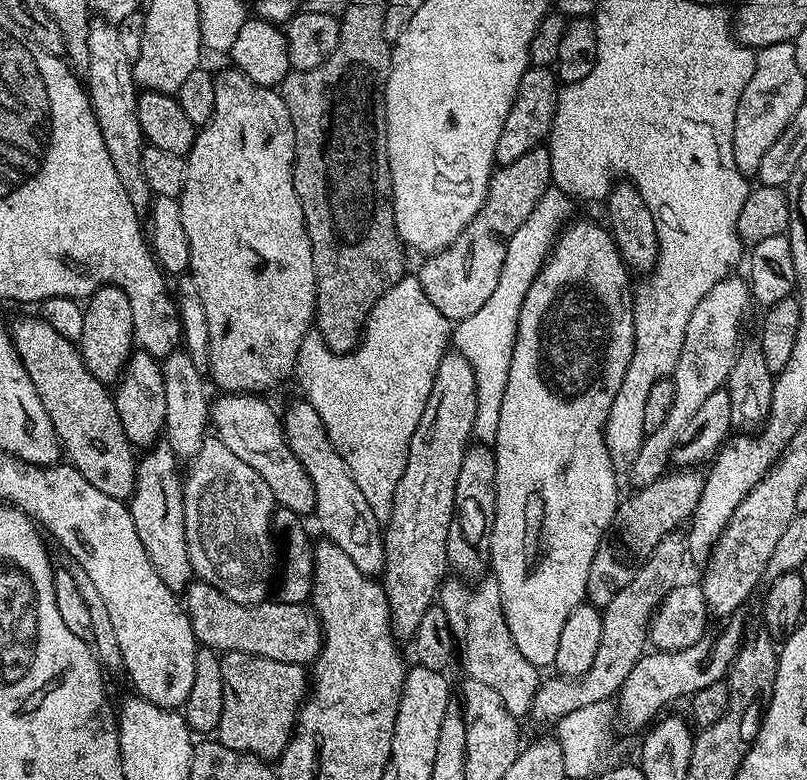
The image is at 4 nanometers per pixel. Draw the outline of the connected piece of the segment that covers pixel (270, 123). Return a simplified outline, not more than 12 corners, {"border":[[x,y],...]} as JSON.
{"border":[[234,66],[178,197],[206,372],[264,394],[316,314],[290,110]]}

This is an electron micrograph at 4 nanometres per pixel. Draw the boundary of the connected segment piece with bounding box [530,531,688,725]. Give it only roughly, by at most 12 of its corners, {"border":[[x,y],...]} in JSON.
{"border":[[666,534],[600,613],[590,670],[553,675],[530,720],[557,722],[611,701],[649,647],[656,607],[681,583],[688,555]]}

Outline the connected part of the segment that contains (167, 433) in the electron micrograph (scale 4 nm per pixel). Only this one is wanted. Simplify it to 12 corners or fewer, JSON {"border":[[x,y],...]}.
{"border":[[183,350],[163,357],[163,439],[191,462],[210,432],[209,385]]}

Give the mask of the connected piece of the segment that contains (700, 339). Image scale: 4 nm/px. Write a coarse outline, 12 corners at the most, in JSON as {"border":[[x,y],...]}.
{"border":[[727,276],[690,314],[674,406],[626,470],[633,489],[669,471],[686,422],[721,391],[753,303]]}

